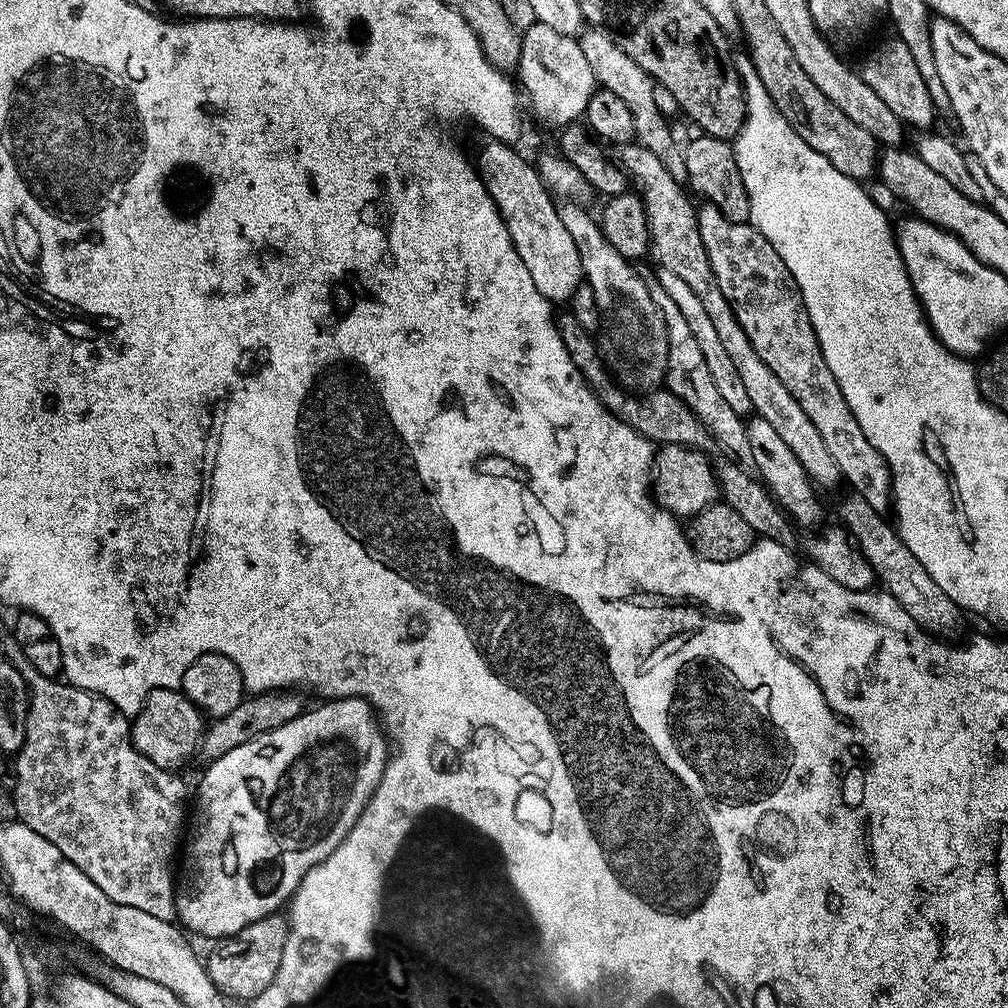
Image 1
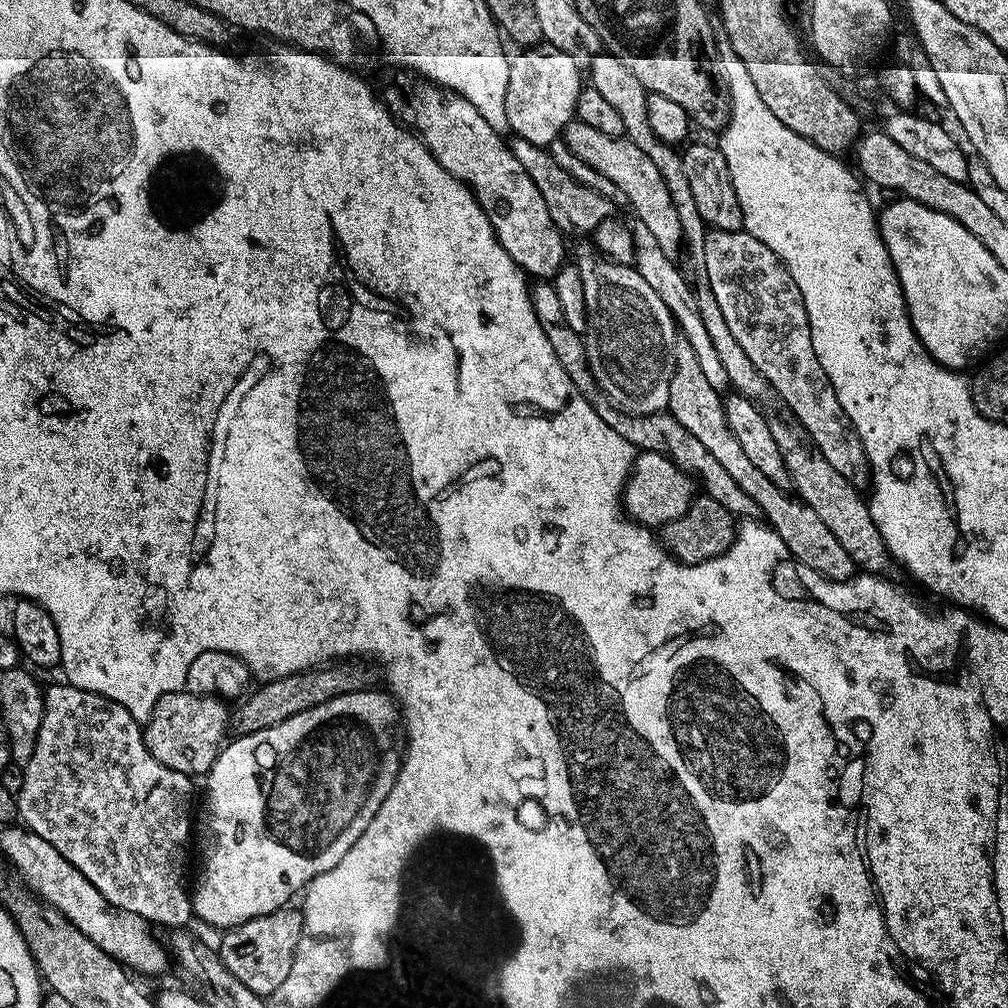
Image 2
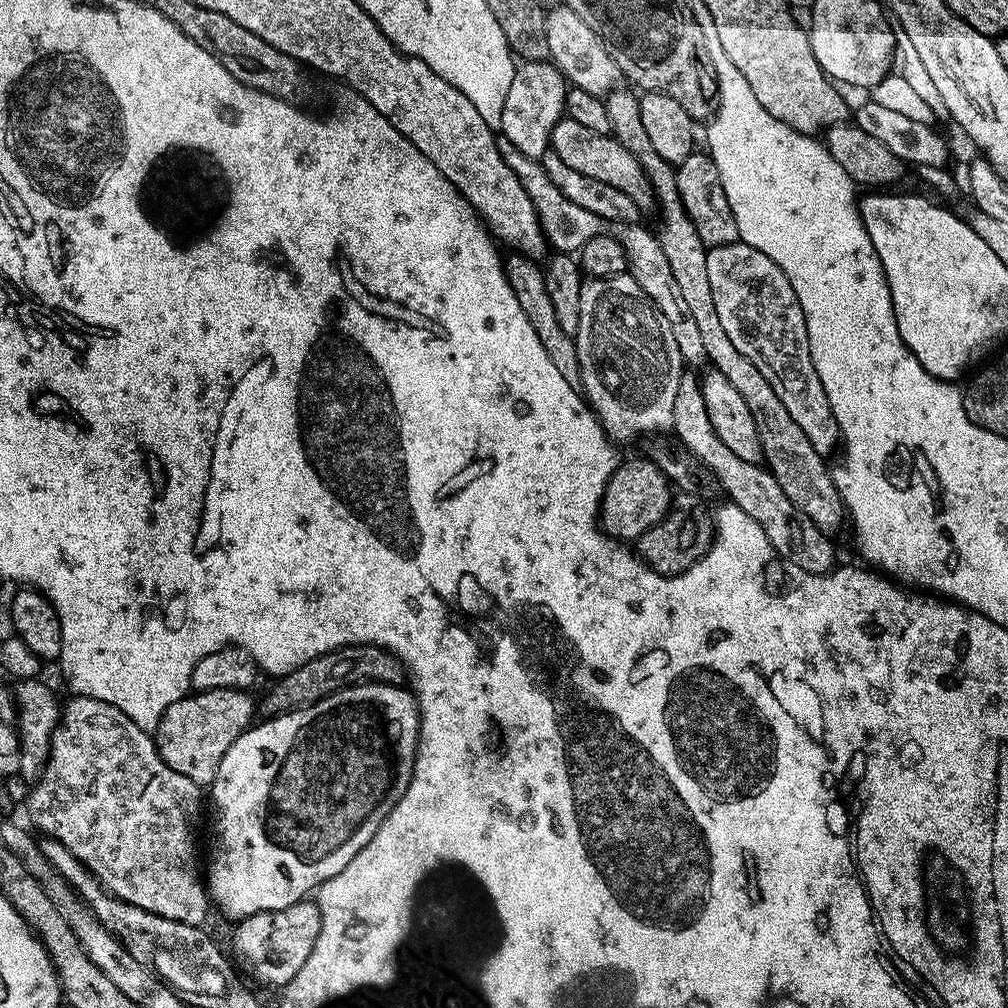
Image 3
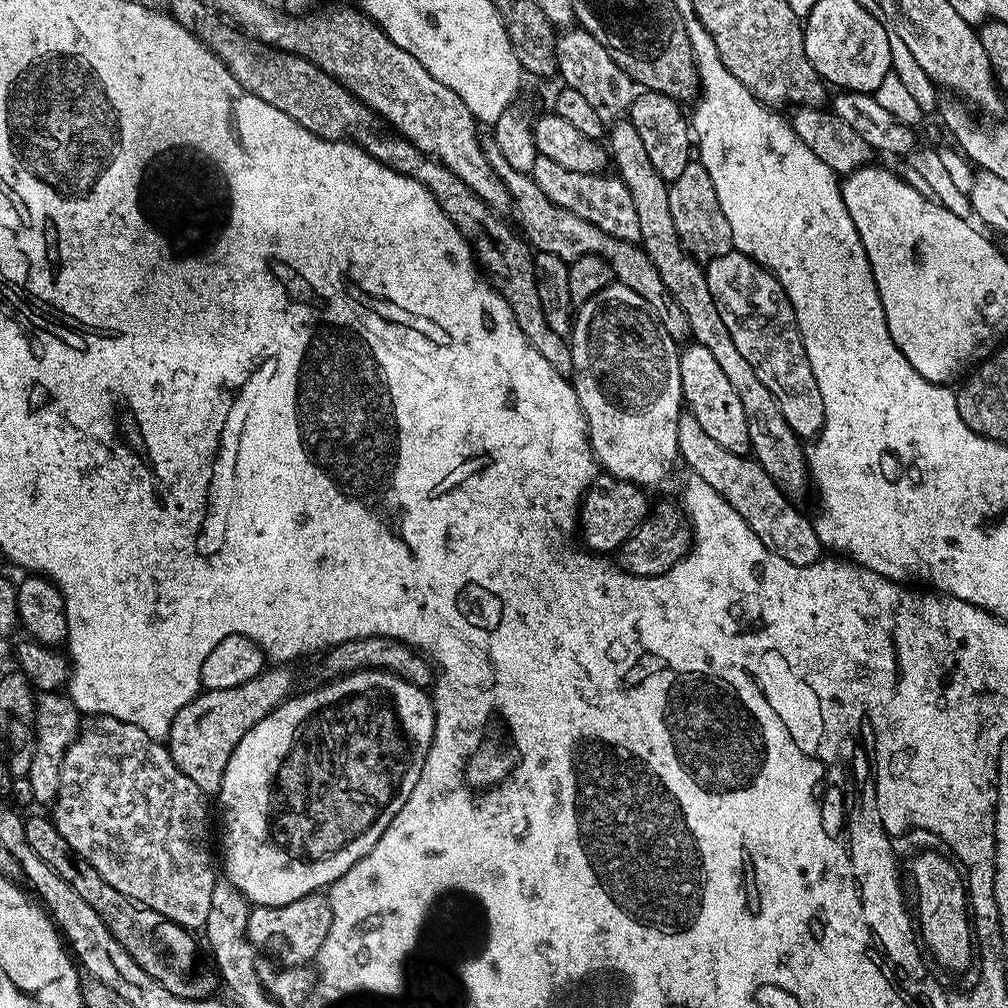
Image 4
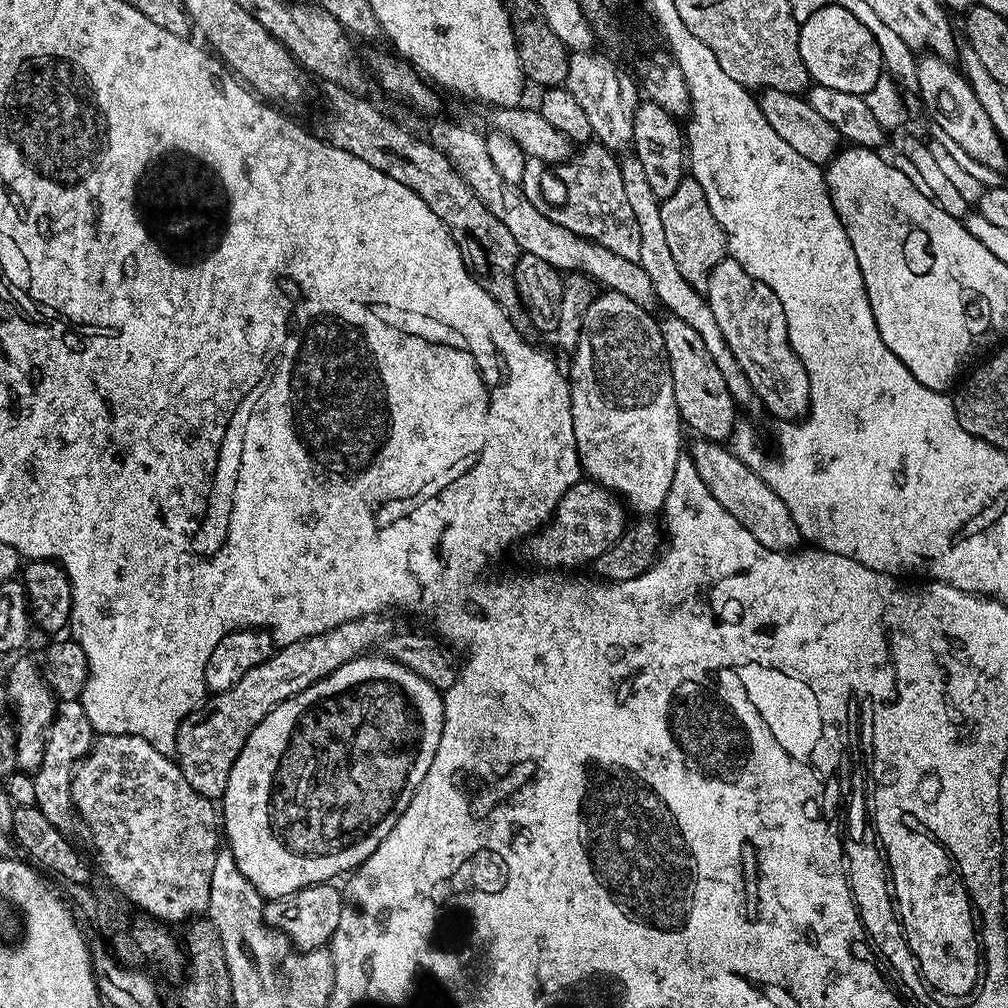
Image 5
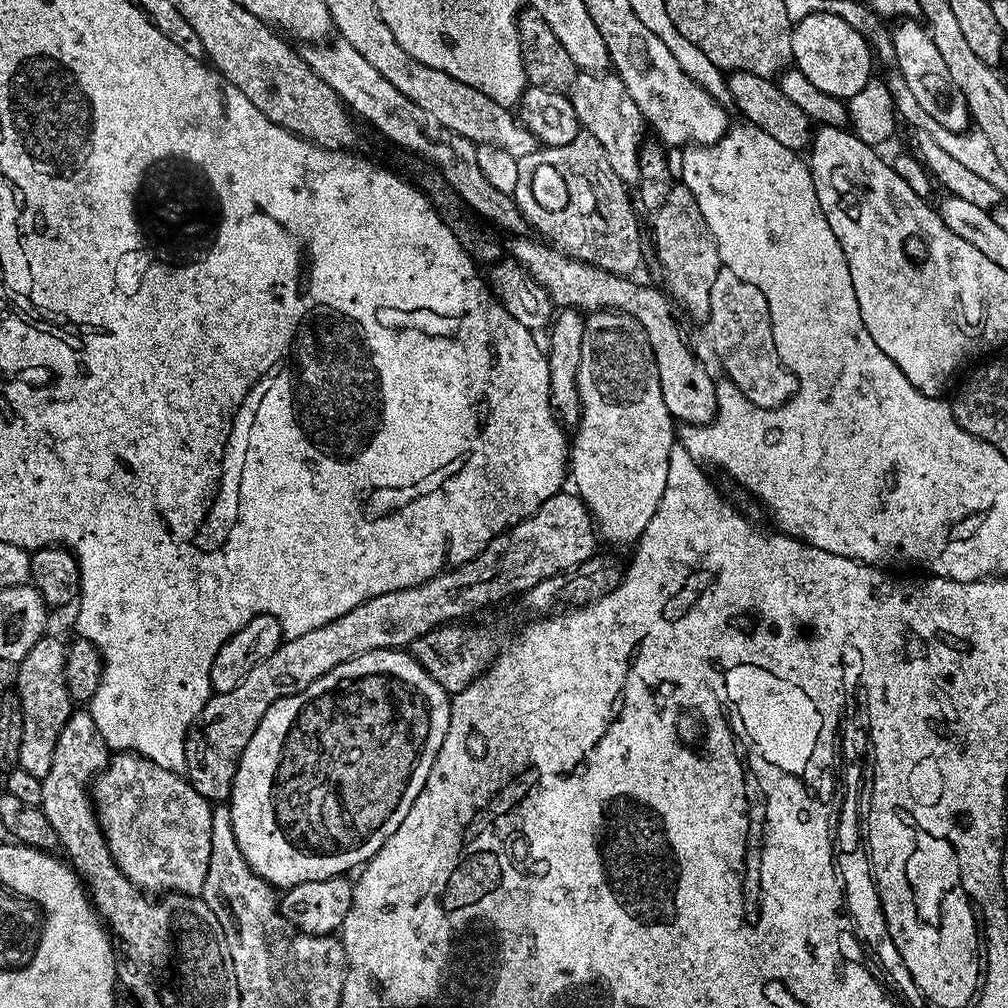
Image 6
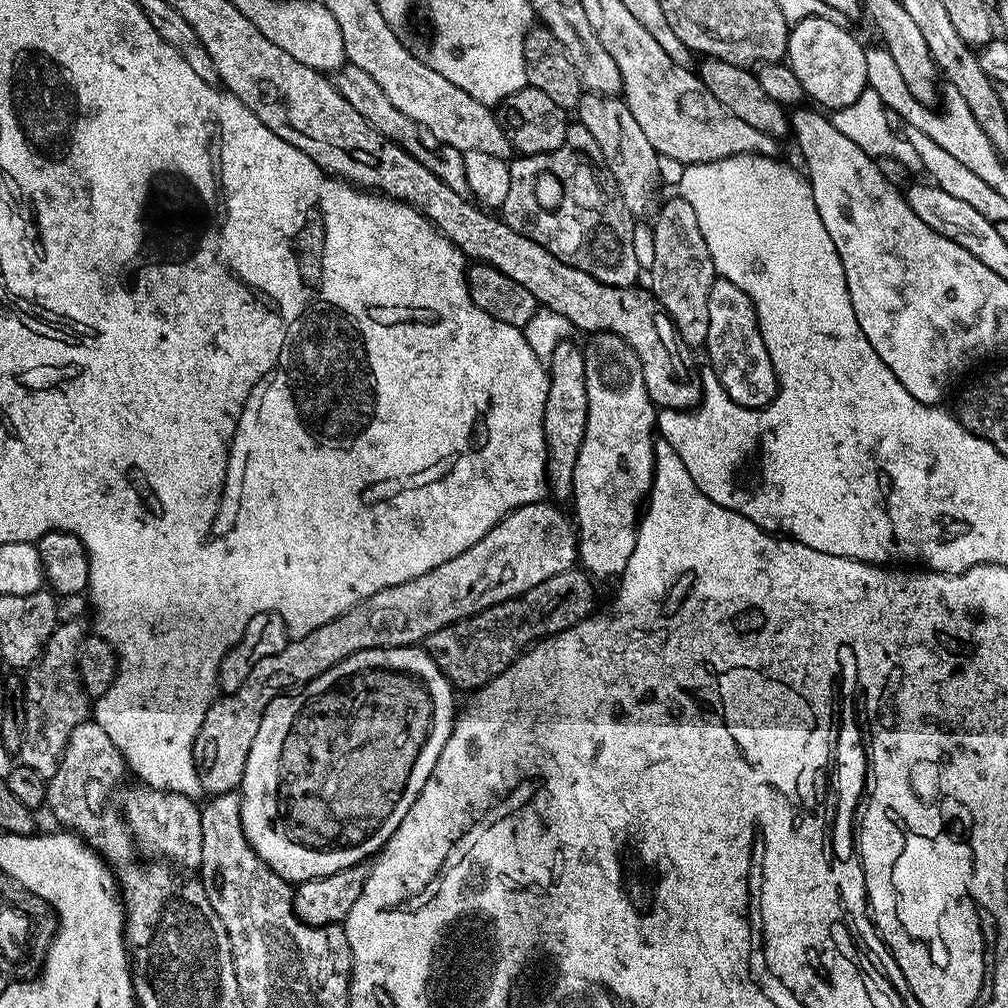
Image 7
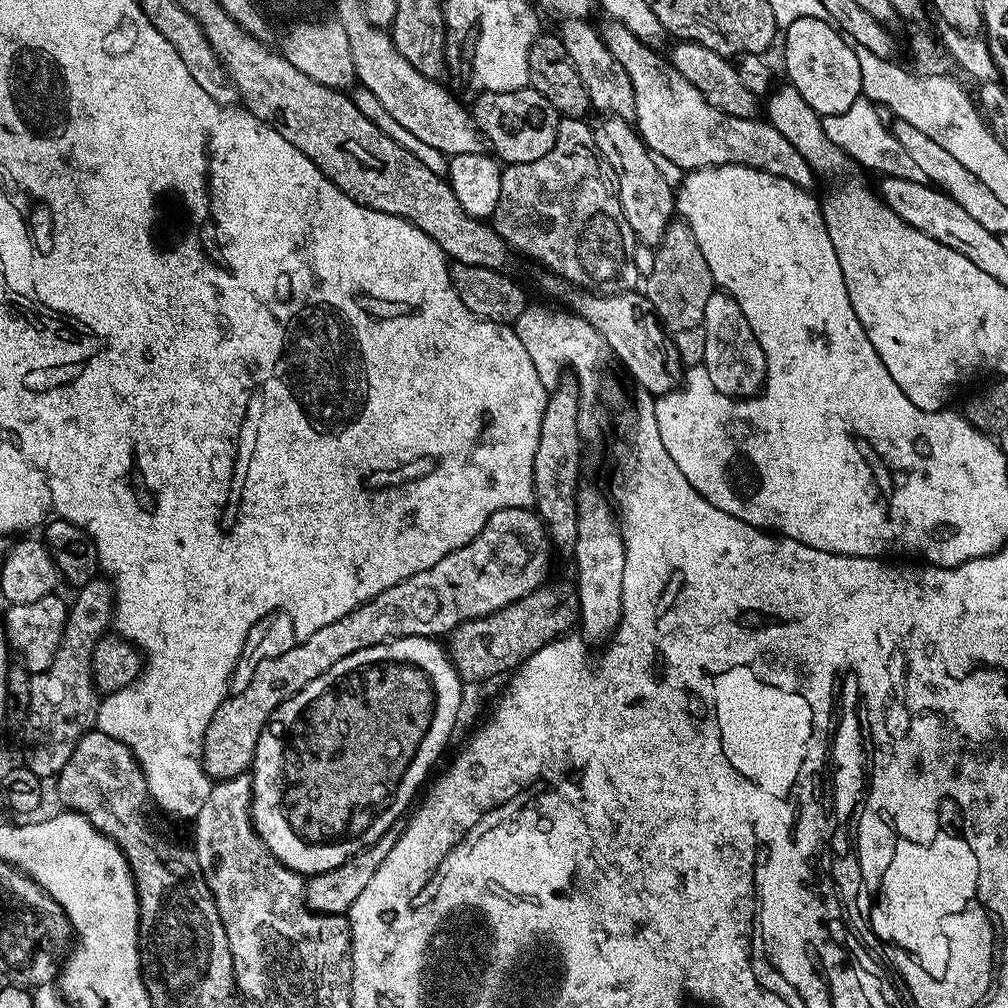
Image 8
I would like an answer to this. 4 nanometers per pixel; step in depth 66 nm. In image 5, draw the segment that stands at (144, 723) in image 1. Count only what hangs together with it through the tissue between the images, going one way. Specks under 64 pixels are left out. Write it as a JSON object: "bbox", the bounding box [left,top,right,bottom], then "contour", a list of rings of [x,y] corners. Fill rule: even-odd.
{"bbox":[174,615,394,801],"contour":[[[387,615],[359,616],[357,620],[344,622],[329,632],[314,634],[305,640],[283,645],[262,666],[254,666],[230,690],[215,693],[212,700],[205,699],[196,711],[180,723],[176,735],[174,759],[179,764],[186,782],[206,799],[219,801],[226,794],[226,782],[230,782],[230,770],[246,746],[246,738],[270,714],[270,710],[297,696],[316,680],[326,678],[338,666],[356,660],[390,635],[394,627]],[[372,647],[372,648],[370,648]]]}

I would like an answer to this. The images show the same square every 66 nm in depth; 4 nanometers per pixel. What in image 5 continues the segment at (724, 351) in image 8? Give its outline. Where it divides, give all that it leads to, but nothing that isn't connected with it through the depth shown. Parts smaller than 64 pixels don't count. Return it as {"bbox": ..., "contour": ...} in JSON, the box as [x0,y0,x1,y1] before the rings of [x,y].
{"bbox":[706,258,812,422],"contour":[[[726,258],[710,274],[706,299],[738,366],[756,387],[761,405],[767,411],[769,408],[780,422],[799,421],[812,402],[810,378],[788,341],[786,314],[782,302],[778,302],[778,294],[766,282],[746,274],[737,260]]]}

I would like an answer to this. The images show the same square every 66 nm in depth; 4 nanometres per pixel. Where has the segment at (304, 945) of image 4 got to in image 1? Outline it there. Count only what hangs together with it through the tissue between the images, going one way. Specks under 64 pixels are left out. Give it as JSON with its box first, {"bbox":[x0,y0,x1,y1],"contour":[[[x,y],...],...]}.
{"bbox":[206,914,287,1001],"contour":[[[273,914],[258,922],[250,922],[233,936],[217,939],[216,949],[206,956],[206,967],[214,986],[233,1001],[255,1000],[258,994],[262,994],[262,990],[266,990],[266,986],[270,986],[270,982],[274,982],[274,974],[278,974],[287,937],[287,915]]]}

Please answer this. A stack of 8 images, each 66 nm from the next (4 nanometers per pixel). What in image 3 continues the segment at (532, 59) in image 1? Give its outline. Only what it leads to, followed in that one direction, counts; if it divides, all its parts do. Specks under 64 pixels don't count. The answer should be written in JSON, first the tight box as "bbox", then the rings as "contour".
{"bbox":[498,60,566,160],"contour":[[[543,60],[521,63],[514,78],[508,82],[506,102],[498,125],[499,135],[510,141],[526,158],[540,160],[549,151],[554,126],[565,115],[565,91],[566,81],[555,64]]]}

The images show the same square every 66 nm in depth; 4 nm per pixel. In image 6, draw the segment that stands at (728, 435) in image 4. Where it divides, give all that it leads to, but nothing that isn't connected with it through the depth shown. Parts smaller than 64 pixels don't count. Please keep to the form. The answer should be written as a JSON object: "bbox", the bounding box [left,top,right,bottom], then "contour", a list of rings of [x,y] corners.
{"bbox":[511,234,717,425],"contour":[[[520,234],[513,239],[516,241],[512,244],[511,259],[523,266],[529,276],[534,278],[534,282],[544,287],[557,309],[574,308],[584,314],[615,310],[633,316],[640,323],[652,347],[652,357],[656,359],[662,400],[666,402],[666,410],[670,410],[673,421],[681,425],[709,424],[716,418],[717,381],[712,380],[711,374],[692,353],[692,348],[672,313],[673,301],[663,291],[660,293],[656,288],[635,284],[635,279],[627,276],[614,276],[593,264],[571,259],[568,253],[559,251],[546,242],[539,239],[527,240],[526,237],[527,235]]]}

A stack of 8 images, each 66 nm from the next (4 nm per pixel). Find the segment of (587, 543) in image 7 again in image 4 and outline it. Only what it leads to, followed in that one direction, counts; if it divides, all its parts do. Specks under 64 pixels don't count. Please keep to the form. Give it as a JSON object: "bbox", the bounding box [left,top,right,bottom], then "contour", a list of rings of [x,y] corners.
{"bbox":[570,282,684,490],"contour":[[[613,282],[579,305],[570,347],[570,383],[584,411],[597,465],[609,476],[652,490],[678,460],[678,422],[684,404],[678,341],[662,327],[642,294]]]}

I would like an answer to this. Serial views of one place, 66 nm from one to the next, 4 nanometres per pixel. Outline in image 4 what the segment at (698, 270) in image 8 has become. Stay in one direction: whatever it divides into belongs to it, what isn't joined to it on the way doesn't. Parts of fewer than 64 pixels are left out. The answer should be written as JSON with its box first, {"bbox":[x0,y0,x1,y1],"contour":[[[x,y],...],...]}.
{"bbox":[668,162,733,262],"contour":[[[699,162],[688,164],[686,170],[669,183],[668,197],[670,215],[674,218],[674,230],[678,230],[680,241],[697,260],[707,262],[733,251],[730,222],[726,222],[726,214],[722,214],[718,206],[718,198],[714,194],[714,182],[710,182],[710,174]]]}

